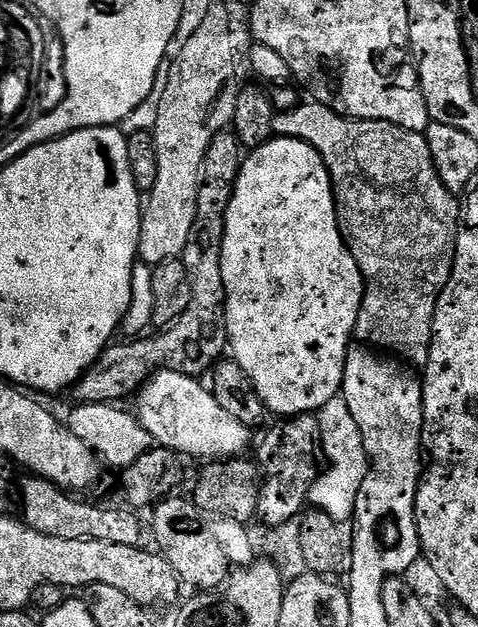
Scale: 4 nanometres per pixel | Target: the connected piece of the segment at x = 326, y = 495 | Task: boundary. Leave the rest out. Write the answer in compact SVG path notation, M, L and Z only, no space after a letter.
M340 395L329 399L329 403L325 403L317 411L317 418L322 465L311 485L307 501L339 523L342 522L342 517L350 518L355 512L355 504L367 470L367 456L361 431L357 431L357 422L349 412L349 400L346 396Z

